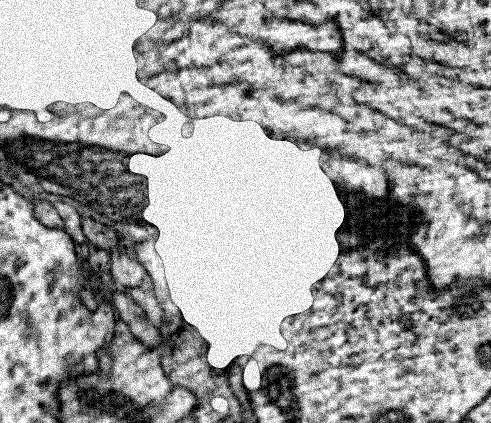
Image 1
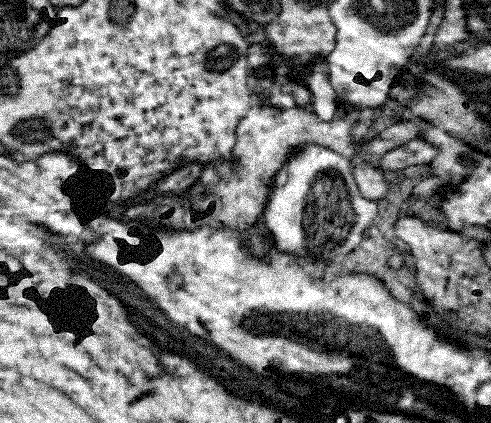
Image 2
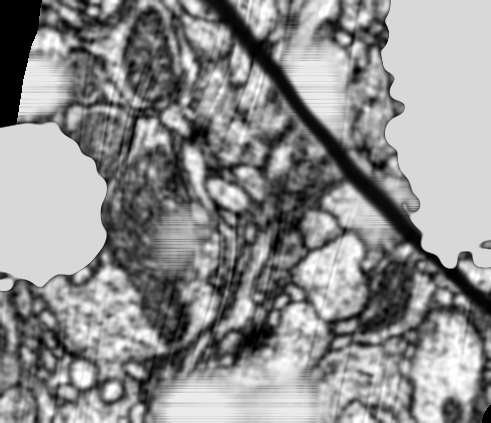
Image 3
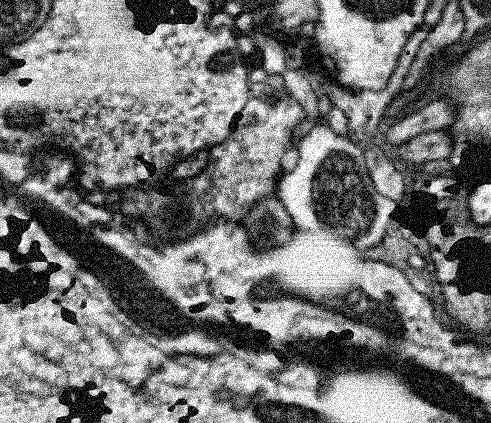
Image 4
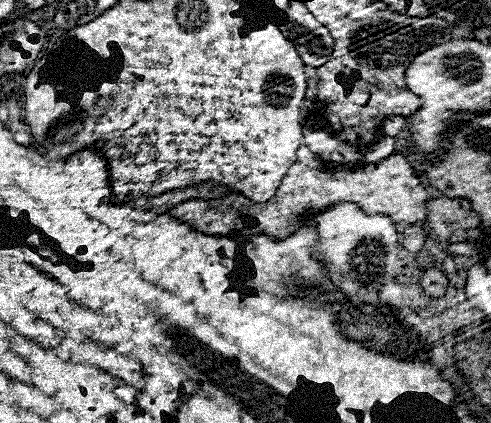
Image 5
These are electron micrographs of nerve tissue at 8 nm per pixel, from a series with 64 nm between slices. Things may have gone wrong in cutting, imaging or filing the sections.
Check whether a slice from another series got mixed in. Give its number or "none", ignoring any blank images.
3

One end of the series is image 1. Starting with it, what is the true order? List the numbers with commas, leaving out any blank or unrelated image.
1, 5, 2, 4

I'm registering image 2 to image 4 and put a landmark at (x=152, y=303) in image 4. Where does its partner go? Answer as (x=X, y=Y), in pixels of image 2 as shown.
(x=136, y=307)

